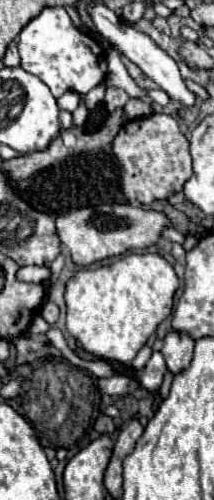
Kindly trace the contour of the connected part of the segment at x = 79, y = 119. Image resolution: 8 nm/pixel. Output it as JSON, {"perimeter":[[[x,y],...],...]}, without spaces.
{"perimeter":[[[80,94],[80,103],[76,111],[72,113],[74,127],[83,127],[89,115],[89,111],[88,109],[86,109],[86,106],[84,105],[84,95],[85,94]]]}

